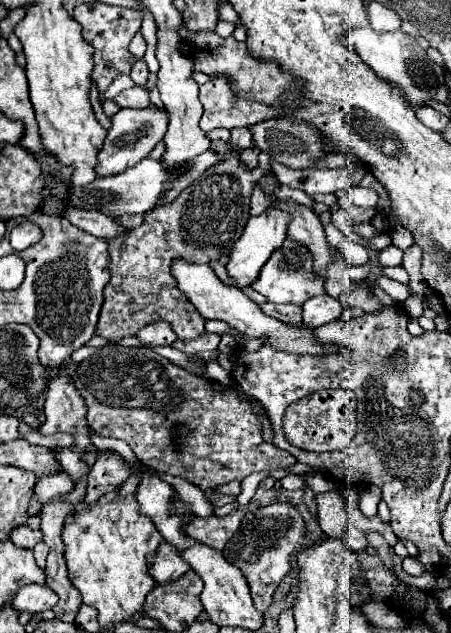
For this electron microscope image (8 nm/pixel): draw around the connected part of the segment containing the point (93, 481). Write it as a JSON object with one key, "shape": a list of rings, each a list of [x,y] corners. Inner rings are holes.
{"shape":[[[103,452],[99,456],[87,476],[87,492],[83,498],[85,506],[97,504],[99,496],[105,496],[107,492],[113,492],[129,478],[129,470],[123,464],[123,458],[113,452]]]}

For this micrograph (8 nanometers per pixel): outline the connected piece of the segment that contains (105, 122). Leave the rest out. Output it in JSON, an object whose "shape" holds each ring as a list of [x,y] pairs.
{"shape":[[[95,84],[91,86],[91,104],[93,104],[93,110],[95,110],[95,116],[97,116],[99,124],[101,124],[103,128],[109,128],[111,122],[109,122],[107,114],[103,112],[103,106],[101,106],[101,100],[99,100],[99,90],[95,88]]]}

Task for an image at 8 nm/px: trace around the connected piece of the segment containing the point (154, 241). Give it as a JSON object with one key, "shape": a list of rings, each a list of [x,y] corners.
{"shape":[[[225,156],[215,168],[209,168],[209,170],[207,170],[203,176],[199,176],[191,186],[187,186],[187,188],[179,194],[179,198],[177,198],[173,204],[165,204],[165,208],[155,206],[151,212],[145,214],[145,220],[143,220],[141,226],[137,226],[137,228],[133,228],[133,230],[127,230],[125,234],[107,240],[107,244],[109,244],[109,258],[111,258],[111,264],[109,264],[111,280],[109,280],[109,284],[105,286],[105,292],[103,292],[103,294],[105,294],[105,302],[103,302],[103,308],[101,308],[101,314],[99,314],[97,334],[99,334],[99,336],[105,336],[105,338],[111,340],[111,342],[117,342],[117,340],[121,340],[123,336],[135,336],[135,332],[137,332],[139,328],[147,326],[147,324],[153,324],[153,322],[163,320],[163,322],[169,322],[169,324],[171,324],[173,332],[177,334],[177,340],[195,340],[195,338],[203,336],[205,330],[199,330],[199,312],[195,312],[195,306],[179,292],[179,286],[175,284],[175,278],[173,278],[173,274],[171,274],[171,264],[173,264],[177,258],[181,258],[181,260],[191,260],[191,264],[203,264],[203,262],[207,264],[207,262],[211,262],[211,260],[219,260],[223,254],[231,252],[231,244],[235,244],[235,240],[239,240],[239,236],[241,236],[241,232],[243,232],[243,228],[245,228],[245,224],[247,224],[247,220],[249,220],[249,208],[251,208],[249,198],[251,198],[251,192],[253,192],[257,180],[259,180],[263,174],[265,174],[263,162],[261,162],[257,168],[253,168],[253,170],[243,170],[241,164],[239,164],[239,160],[237,160],[235,156]]]}

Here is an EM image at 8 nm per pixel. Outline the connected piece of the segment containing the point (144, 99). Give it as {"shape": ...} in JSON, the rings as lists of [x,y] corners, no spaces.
{"shape":[[[129,88],[125,92],[121,92],[115,102],[123,108],[147,108],[151,106],[151,100],[149,100],[149,92],[143,90],[143,88]]]}

